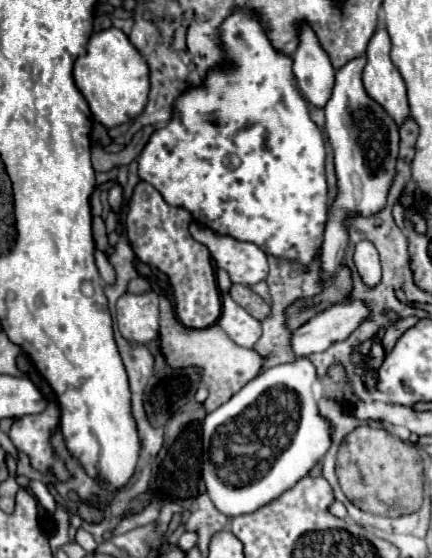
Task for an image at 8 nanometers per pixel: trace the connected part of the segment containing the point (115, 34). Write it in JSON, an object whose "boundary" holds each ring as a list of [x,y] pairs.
{"boundary":[[[111,27],[91,35],[87,43],[87,55],[79,57],[73,65],[73,79],[77,83],[77,89],[89,103],[93,119],[109,129],[137,117],[143,111],[149,93],[147,71],[149,69],[143,57],[131,45],[127,35],[121,29]]]}

